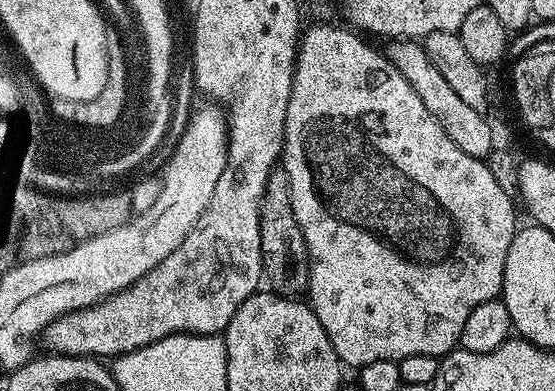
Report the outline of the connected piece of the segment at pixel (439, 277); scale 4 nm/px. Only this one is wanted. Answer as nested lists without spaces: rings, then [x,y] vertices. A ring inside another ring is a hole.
[[[319,23],[316,27],[311,27],[308,31],[306,28],[302,32],[295,57],[295,76],[293,77],[293,89],[289,93],[289,109],[285,113],[285,141],[283,142],[281,166],[285,169],[285,173],[289,173],[293,213],[297,217],[297,225],[301,225],[301,233],[305,237],[305,245],[307,246],[307,257],[311,261],[311,280],[307,283],[307,291],[309,296],[311,295],[309,306],[314,311],[317,321],[321,321],[321,329],[325,329],[325,333],[329,333],[329,341],[337,353],[340,364],[346,365],[348,368],[351,366],[352,369],[358,369],[365,365],[373,365],[373,361],[389,361],[390,359],[398,361],[405,357],[417,357],[418,355],[442,357],[459,347],[461,329],[465,329],[465,321],[468,320],[469,313],[473,313],[473,309],[477,309],[477,305],[485,305],[485,301],[500,298],[505,277],[506,258],[509,257],[509,247],[517,230],[515,207],[511,204],[513,199],[497,185],[496,178],[493,177],[493,173],[490,172],[484,160],[469,157],[469,153],[465,153],[465,149],[461,149],[461,145],[457,145],[453,141],[453,137],[449,137],[449,133],[445,133],[445,129],[441,129],[441,125],[437,125],[437,117],[433,117],[433,113],[429,113],[429,109],[425,109],[425,101],[421,101],[421,97],[417,97],[417,93],[413,93],[413,85],[409,85],[409,81],[405,81],[403,74],[393,66],[386,54],[380,48],[378,51],[377,48],[370,47],[363,40],[366,38],[362,34],[356,33],[346,26],[343,27],[334,27],[331,23]]]

